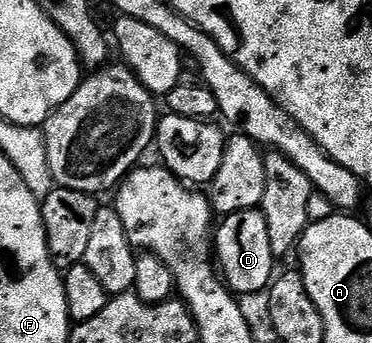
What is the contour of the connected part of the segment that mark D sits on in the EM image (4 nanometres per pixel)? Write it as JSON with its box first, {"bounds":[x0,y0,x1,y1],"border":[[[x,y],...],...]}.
{"bounds":[212,208,276,298],"border":[[[258,208],[240,210],[225,217],[217,225],[212,248],[216,253],[216,264],[220,269],[220,275],[231,292],[245,298],[254,296],[257,292],[265,293],[271,287],[276,276],[276,271],[274,272],[276,257],[269,241],[268,222],[265,220],[265,214]]]}

